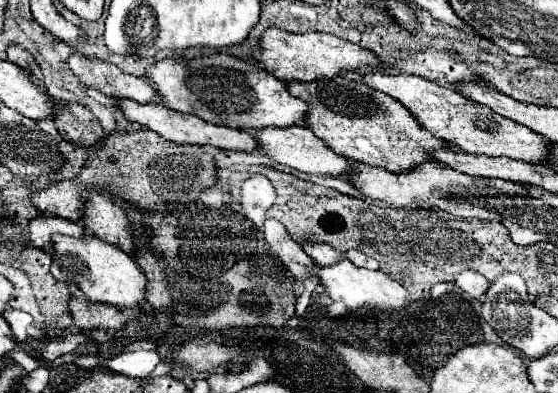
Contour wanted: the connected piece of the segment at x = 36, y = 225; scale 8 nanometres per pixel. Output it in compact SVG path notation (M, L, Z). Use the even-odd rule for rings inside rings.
M37 214L35 218L29 220L29 240L35 248L49 248L51 246L51 236L59 232L59 234L65 234L65 236L83 236L87 234L87 230L79 224L73 224L69 220L63 220L63 218L57 218L57 216L51 216L51 214Z

